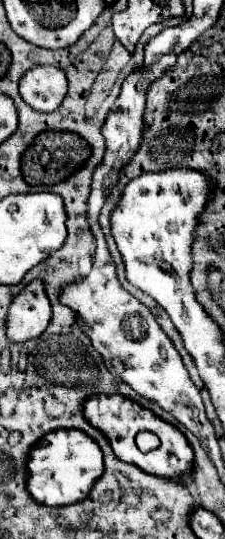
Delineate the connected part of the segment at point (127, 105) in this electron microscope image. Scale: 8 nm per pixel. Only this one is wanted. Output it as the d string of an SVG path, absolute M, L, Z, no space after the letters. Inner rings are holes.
M135 71L135 73L127 75L127 79L123 81L123 87L121 87L121 93L103 125L103 137L107 141L107 149L105 149L103 163L97 167L97 171L93 175L93 191L89 195L89 223L91 223L91 231L97 239L97 251L93 257L93 265L109 265L109 261L113 261L109 255L109 249L107 249L105 235L99 225L99 211L105 203L105 191L111 189L119 181L121 169L133 159L133 153L137 153L137 149L141 147L143 131L145 131L145 117L143 117L145 115L145 93L149 91L149 85L153 83L153 79L155 79L153 73L147 73L147 71L145 73ZM143 83L145 83L145 91L143 91Z

